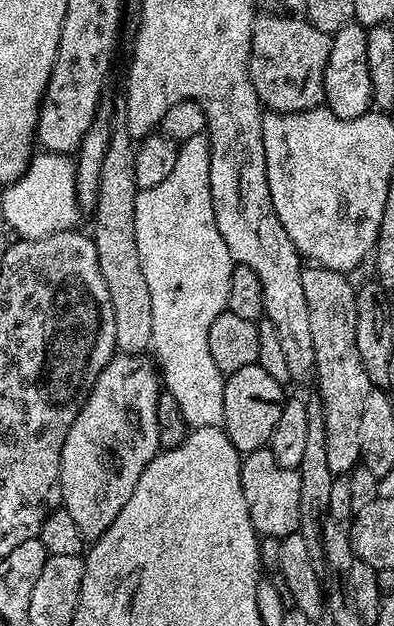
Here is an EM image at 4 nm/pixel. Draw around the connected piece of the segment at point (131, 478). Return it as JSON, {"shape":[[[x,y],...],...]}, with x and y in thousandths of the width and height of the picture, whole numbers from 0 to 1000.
{"shape":[[[294,564],[282,569],[277,583],[256,589],[211,652],[195,660],[155,717],[150,778],[160,783],[157,815],[170,816],[175,826],[185,826],[213,863],[251,861],[256,851],[266,851],[266,845],[287,839],[297,819],[317,813],[317,800],[338,794],[338,781],[348,781],[358,756],[368,756],[378,736],[388,736],[388,730],[404,725],[409,716],[401,701],[398,644],[406,626],[406,594],[371,565]]]}

